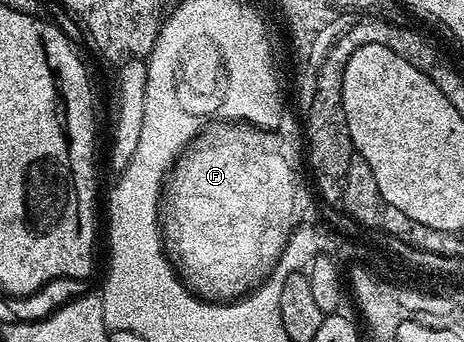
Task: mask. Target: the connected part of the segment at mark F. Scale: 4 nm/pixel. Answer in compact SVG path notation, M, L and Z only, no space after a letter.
M215 122L209 124L203 131L196 134L195 139L189 141L184 151L177 156L175 165L168 173L162 195L160 197L160 234L164 242L164 251L168 263L176 269L184 287L194 296L204 302L235 302L253 292L268 279L268 275L276 268L286 242L295 232L316 216L317 197L310 187L309 177L306 175L306 164L296 153L296 148L281 133L267 128L257 128L255 124L239 122Z

